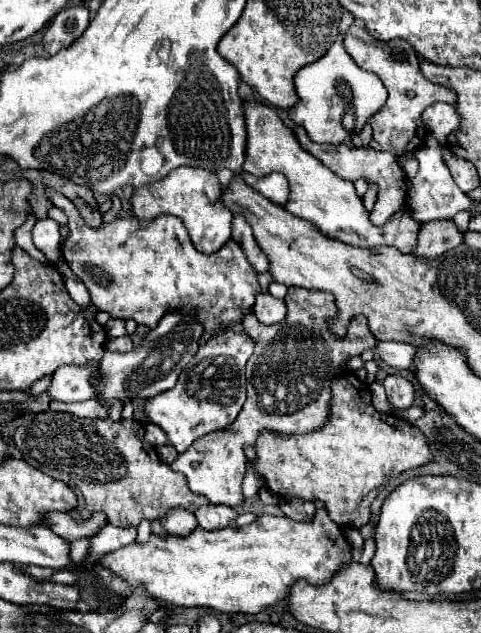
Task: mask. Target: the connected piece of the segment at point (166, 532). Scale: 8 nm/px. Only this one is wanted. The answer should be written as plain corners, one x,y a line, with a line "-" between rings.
175,509
175,511
169,511
163,519
153,523
153,533
159,537
169,537
169,535
187,537
195,527
197,527
197,519
191,511

